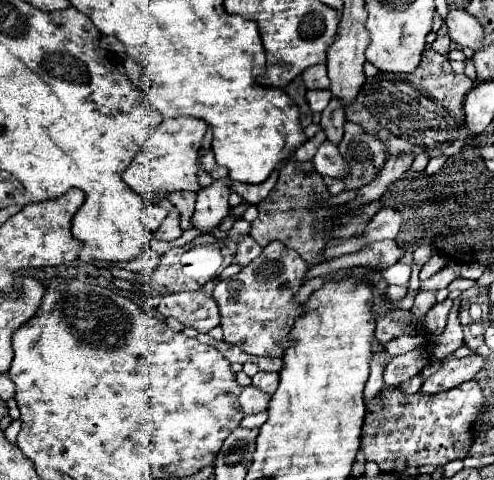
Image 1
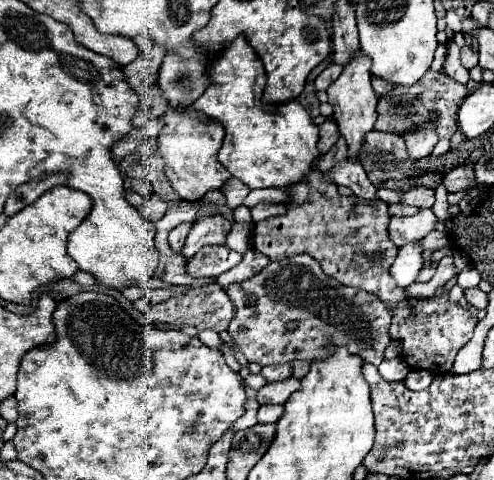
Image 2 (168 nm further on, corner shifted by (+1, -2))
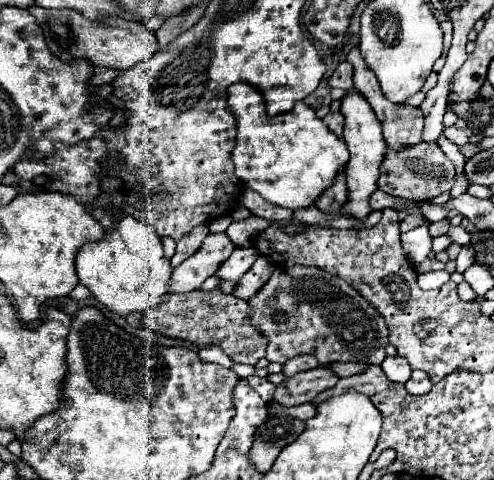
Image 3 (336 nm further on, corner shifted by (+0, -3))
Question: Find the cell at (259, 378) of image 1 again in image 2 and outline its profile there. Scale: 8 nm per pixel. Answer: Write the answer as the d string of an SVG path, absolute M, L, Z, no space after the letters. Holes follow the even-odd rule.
M292 363L264 367L264 369L262 369L262 375L268 379L268 383L274 383L274 381L284 381L284 379L288 379L288 377L292 375Z

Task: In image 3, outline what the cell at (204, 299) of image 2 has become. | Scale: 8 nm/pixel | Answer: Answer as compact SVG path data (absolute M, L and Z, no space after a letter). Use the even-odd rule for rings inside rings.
M195 290L183 296L169 296L155 310L143 316L143 324L151 332L159 332L171 338L183 338L197 346L217 344L233 362L253 366L259 358L263 358L263 338L259 338L259 334L251 330L251 322L247 318L247 302L235 298L233 294L223 294L221 290Z

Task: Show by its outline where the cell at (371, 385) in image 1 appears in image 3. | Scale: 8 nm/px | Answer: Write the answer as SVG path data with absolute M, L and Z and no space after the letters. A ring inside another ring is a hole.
M293 266L285 270L275 270L269 282L249 298L249 318L251 326L261 332L267 340L269 362L285 364L293 356L313 354L319 364L331 362L361 362L361 364L381 364L385 360L385 346L389 344L389 330L383 316L371 306L363 296L359 296L353 286L343 282L339 276L331 276L317 266Z

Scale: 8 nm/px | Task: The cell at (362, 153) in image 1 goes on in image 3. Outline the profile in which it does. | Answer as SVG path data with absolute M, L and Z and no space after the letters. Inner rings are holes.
M421 142L415 146L403 146L397 152L391 150L391 146L387 146L387 154L381 162L377 186L389 196L423 202L423 200L433 200L443 192L449 192L453 186L453 180L455 180L455 168L451 160L441 152L441 148L437 144Z

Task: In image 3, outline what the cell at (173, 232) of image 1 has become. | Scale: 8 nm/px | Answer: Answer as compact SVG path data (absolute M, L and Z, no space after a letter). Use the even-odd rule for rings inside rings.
M199 224L189 234L185 234L183 238L179 238L177 240L177 252L171 258L171 266L179 266L185 258L189 258L189 254L195 252L201 246L201 242L203 242L203 238L207 234L209 234L209 224Z

